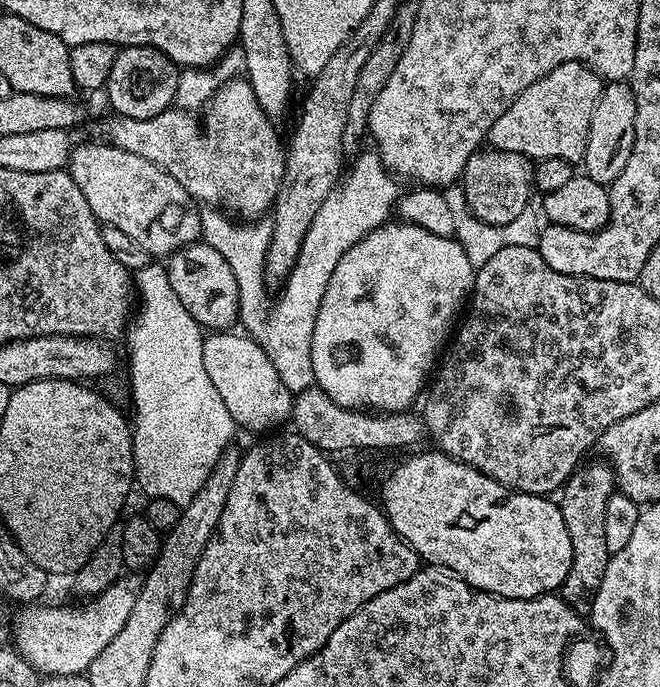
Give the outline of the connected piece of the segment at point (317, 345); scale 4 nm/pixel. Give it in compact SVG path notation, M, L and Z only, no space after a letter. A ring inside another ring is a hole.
M389 222L365 232L368 233L357 244L356 241L349 243L348 249L340 254L338 266L334 266L334 274L330 274L330 286L326 286L326 294L322 294L322 306L318 306L318 318L314 322L314 338L310 350L316 379L315 387L330 394L330 398L334 398L334 402L338 402L338 406L343 408L371 410L377 414L407 412L415 405L412 403L416 399L416 403L421 399L422 393L457 327L462 309L469 303L472 287L476 285L476 269L472 268L469 259L466 258L466 251L455 238L430 234L430 230L422 230L422 226L417 224Z

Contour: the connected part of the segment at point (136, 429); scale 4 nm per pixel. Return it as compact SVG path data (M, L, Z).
M149 262L145 268L135 269L134 288L138 293L138 307L126 336L132 350L132 400L136 406L132 429L134 480L145 492L145 497L169 499L183 506L202 490L202 484L210 478L218 458L233 443L232 431L236 432L238 427L206 374L202 362L205 333L190 310L182 306L178 294L174 294L167 267L160 262Z

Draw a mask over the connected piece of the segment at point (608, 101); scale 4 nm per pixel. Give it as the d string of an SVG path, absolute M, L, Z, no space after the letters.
M614 80L605 83L602 94L598 98L598 106L594 106L594 114L590 118L590 134L586 138L586 154L582 161L583 175L594 182L611 186L626 170L626 161L630 158L630 150L634 150L634 110L636 99L634 90L628 80Z

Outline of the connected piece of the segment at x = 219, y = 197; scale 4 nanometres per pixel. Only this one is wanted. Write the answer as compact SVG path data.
M233 78L223 84L212 95L202 115L204 128L192 117L195 115L191 111L175 106L154 118L141 120L108 114L100 124L99 139L118 150L138 154L146 158L146 162L154 162L154 166L166 170L166 174L170 174L170 178L174 178L174 182L178 182L178 186L182 186L182 190L186 190L186 194L190 194L193 200L209 209L223 210L244 222L255 222L267 217L276 202L284 177L286 156L282 151L282 140L280 144L280 136L272 125L275 123L264 113L262 106L258 106L258 98L254 96L254 90L248 85L247 79Z

